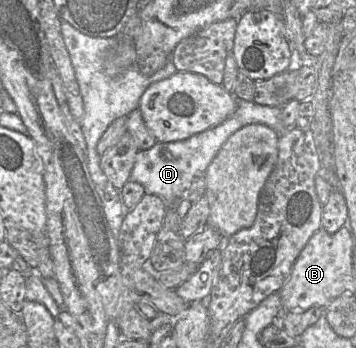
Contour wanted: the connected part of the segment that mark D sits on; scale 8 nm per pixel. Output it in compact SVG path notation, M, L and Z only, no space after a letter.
M233 95L237 108L235 112L227 118L221 124L195 134L188 139L183 141L174 141L167 143L156 143L152 148L147 150L139 150L136 155L136 160L134 167L131 171L129 181L137 182L141 184L146 194L153 194L160 197L167 207L175 207L177 212L177 207L179 205L179 201L184 199L184 195L187 190L191 187L192 183L200 177L205 177L206 170L212 160L215 158L219 150L222 148L224 143L228 140L228 138L233 135L236 131L241 129L242 127L250 124L261 124L266 125L272 128L278 135L279 139L281 136L287 133L287 128L284 126L281 119L281 107L270 107L265 105L259 105L254 101L245 101Z

